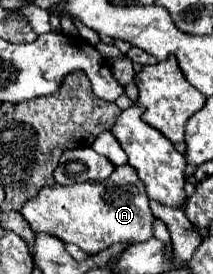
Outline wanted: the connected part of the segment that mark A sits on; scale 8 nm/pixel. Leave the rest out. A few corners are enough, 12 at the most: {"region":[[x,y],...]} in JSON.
{"region":[[143,181],[43,187],[21,209],[35,233],[93,255],[153,237]]}

